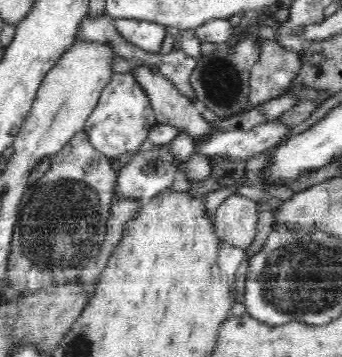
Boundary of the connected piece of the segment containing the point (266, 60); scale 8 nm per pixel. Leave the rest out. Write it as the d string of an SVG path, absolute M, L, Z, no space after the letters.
M264 41L260 48L259 60L254 63L250 75L249 105L257 107L262 103L285 95L302 70L302 58L295 51L289 51L277 41Z

